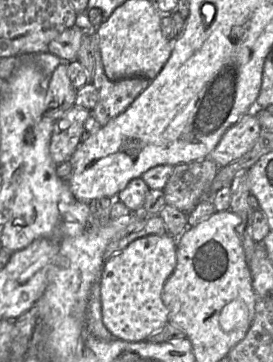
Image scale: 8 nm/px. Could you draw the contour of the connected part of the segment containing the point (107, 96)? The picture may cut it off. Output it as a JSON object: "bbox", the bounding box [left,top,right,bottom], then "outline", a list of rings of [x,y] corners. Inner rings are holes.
{"bbox":[90,32,150,126],"outline":[[[96,32],[90,35],[90,39],[95,58],[95,69],[91,82],[98,91],[98,100],[92,114],[101,126],[105,126],[133,103],[148,87],[150,80],[141,76],[110,80],[104,71]]]}

